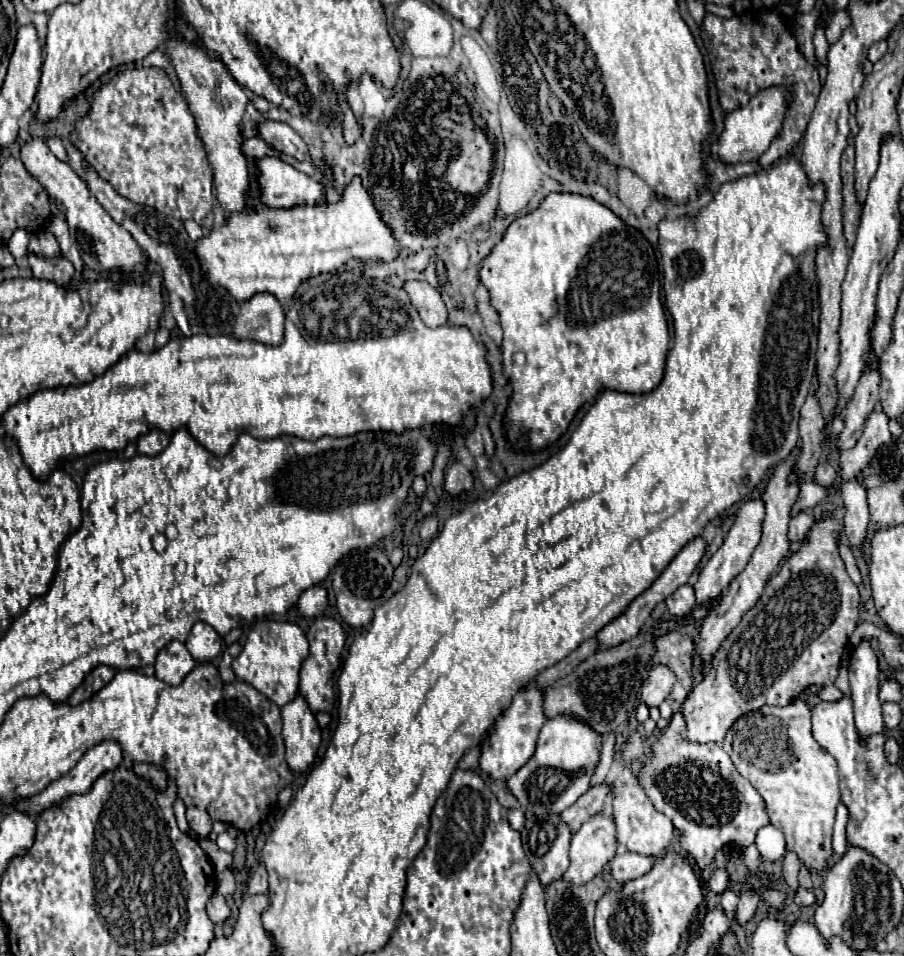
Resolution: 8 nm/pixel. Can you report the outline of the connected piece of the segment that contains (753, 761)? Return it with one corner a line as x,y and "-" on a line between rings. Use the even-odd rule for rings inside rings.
796,700
784,708
780,706
762,706
740,716
726,738
720,744
728,752
734,768
744,776
764,798
770,824
776,826
786,838
786,850
794,850
798,858
808,866
810,872
824,870
832,858
832,826
836,816
836,806
840,802
838,792
838,768
832,754
824,752
820,744
812,738
810,732
810,710
806,702

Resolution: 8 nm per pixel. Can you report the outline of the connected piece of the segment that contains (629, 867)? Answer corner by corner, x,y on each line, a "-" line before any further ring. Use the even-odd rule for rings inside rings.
624,852
624,854
616,854
610,860
610,870
612,870
612,878
620,884
626,884
630,880
636,880
640,876
644,876
654,864
652,856
640,856
634,852

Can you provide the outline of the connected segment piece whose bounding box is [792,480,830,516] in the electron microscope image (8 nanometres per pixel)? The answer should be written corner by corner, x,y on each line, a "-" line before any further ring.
804,480
800,484
800,496
798,496
798,502
792,508
792,516
796,516
798,512
802,512
806,508
814,508
822,498
828,496
828,492
830,492
828,486
820,486
812,480

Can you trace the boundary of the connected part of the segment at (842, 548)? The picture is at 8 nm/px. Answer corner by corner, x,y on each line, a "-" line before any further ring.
840,543
838,549
839,549
841,558
845,563
846,570
849,576
851,577
852,581
856,585
861,584
862,582
861,574
859,572
859,568
857,566
857,563
853,556
851,548

